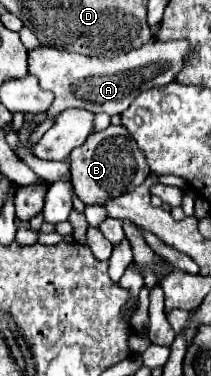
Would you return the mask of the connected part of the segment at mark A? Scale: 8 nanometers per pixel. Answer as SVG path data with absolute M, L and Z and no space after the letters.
M184 40L156 42L120 54L116 58L88 58L56 48L38 46L28 50L28 70L40 82L40 88L54 92L54 102L48 110L48 118L56 118L66 108L84 108L90 112L106 112L108 116L124 112L132 100L150 88L164 86L176 80L176 74L184 68L192 48Z

